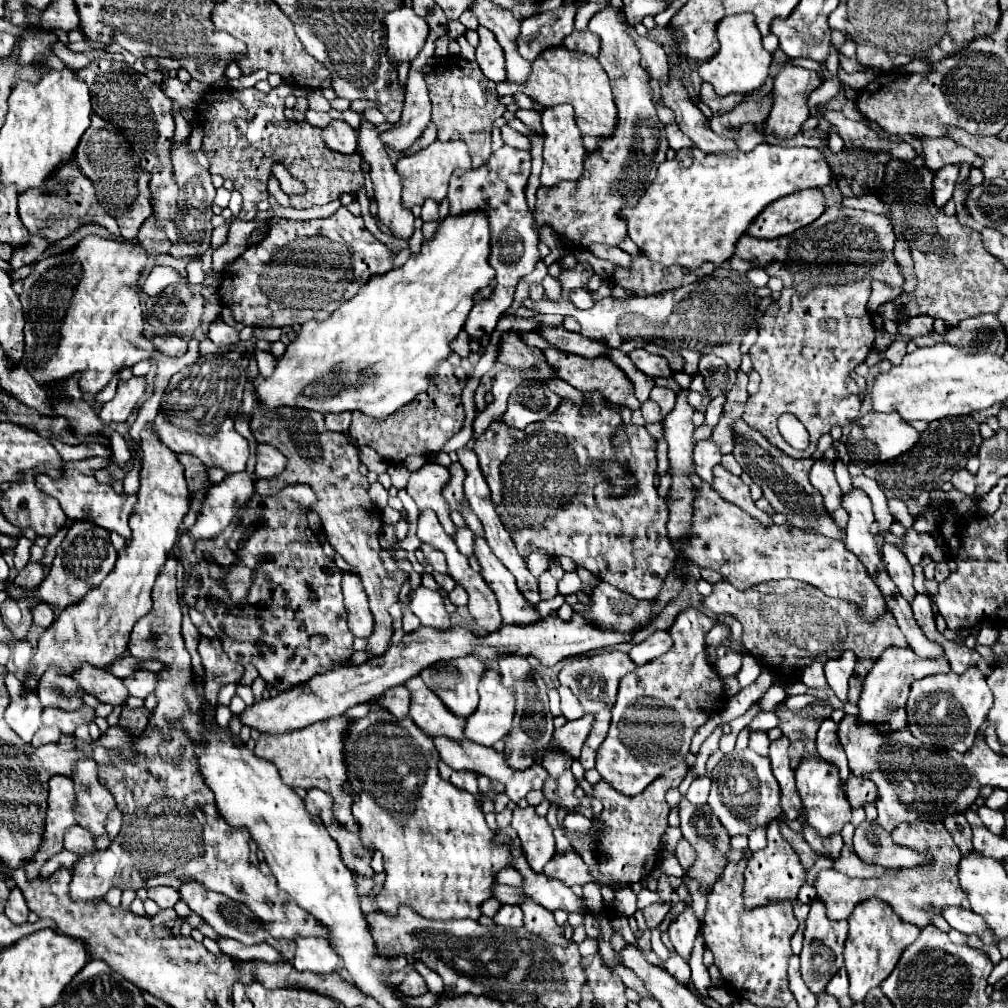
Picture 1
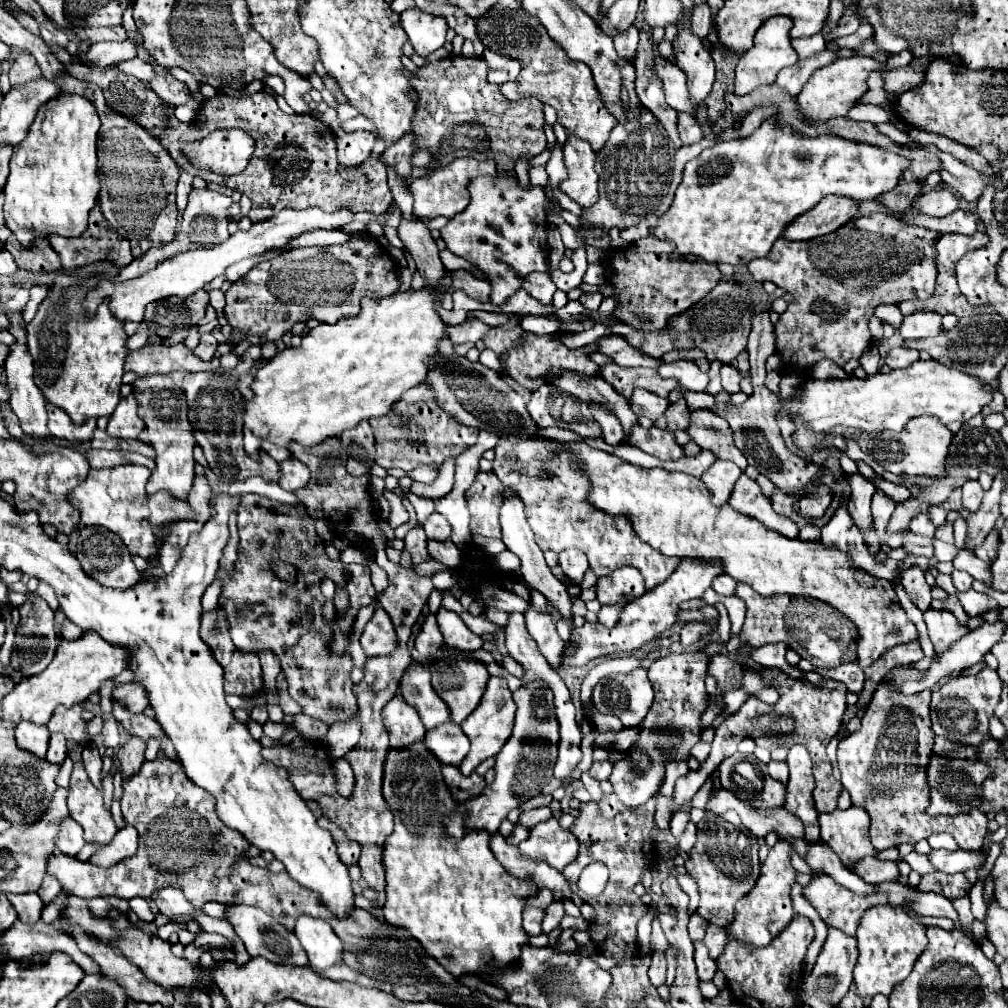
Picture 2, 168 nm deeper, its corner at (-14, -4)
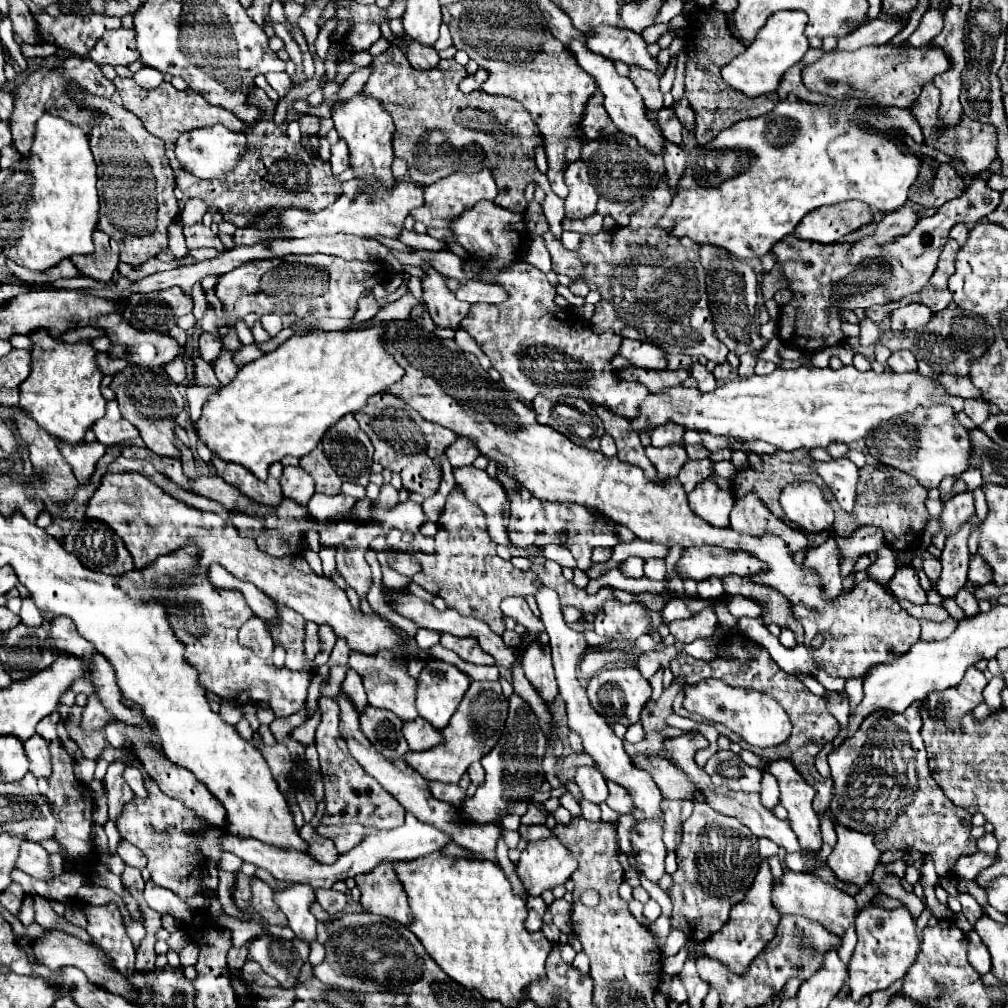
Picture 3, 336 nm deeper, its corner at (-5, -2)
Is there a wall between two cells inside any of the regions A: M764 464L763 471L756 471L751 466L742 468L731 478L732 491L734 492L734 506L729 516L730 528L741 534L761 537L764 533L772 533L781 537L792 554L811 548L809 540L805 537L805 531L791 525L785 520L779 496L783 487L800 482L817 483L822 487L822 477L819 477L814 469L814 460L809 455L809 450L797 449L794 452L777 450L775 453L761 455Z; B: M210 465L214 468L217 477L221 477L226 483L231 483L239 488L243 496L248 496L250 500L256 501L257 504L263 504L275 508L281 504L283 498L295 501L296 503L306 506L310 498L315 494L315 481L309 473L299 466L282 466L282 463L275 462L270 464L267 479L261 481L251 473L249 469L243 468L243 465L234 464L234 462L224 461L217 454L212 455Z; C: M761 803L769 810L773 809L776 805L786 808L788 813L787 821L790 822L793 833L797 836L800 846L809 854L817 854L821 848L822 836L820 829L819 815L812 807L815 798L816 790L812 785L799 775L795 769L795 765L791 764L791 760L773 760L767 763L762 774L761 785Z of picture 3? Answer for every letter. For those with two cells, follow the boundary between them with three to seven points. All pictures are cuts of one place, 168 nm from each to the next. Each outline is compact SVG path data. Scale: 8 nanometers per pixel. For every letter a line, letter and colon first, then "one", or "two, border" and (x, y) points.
A: two, border (734, 495), (743, 495), (748, 491), (752, 491), (775, 516), (784, 520)
B: two, border (283, 466), (280, 476), (280, 490), (283, 497)
C: two, border (765, 769), (777, 781), (779, 803)

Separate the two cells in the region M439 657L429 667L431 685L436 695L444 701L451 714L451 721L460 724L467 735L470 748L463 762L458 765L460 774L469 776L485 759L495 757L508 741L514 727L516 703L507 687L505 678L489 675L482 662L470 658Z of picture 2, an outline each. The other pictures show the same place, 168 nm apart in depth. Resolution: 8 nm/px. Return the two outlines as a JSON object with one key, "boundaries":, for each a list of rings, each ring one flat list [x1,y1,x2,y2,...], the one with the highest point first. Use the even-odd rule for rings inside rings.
{"boundaries":[[[443,656,439,657,439,660,429,667,430,675,432,676,431,685,436,695,439,695,447,705,451,714,451,721,455,724,460,724,479,705,490,675,482,662,470,660,469,657,451,658,444,656,444,658]],[[490,676,479,705,471,712,471,715,468,715,467,719,460,723,461,730,464,731,470,742,465,759,458,765,460,774,463,776,474,773,485,759,498,755,513,731,516,703,507,685,505,678]]]}

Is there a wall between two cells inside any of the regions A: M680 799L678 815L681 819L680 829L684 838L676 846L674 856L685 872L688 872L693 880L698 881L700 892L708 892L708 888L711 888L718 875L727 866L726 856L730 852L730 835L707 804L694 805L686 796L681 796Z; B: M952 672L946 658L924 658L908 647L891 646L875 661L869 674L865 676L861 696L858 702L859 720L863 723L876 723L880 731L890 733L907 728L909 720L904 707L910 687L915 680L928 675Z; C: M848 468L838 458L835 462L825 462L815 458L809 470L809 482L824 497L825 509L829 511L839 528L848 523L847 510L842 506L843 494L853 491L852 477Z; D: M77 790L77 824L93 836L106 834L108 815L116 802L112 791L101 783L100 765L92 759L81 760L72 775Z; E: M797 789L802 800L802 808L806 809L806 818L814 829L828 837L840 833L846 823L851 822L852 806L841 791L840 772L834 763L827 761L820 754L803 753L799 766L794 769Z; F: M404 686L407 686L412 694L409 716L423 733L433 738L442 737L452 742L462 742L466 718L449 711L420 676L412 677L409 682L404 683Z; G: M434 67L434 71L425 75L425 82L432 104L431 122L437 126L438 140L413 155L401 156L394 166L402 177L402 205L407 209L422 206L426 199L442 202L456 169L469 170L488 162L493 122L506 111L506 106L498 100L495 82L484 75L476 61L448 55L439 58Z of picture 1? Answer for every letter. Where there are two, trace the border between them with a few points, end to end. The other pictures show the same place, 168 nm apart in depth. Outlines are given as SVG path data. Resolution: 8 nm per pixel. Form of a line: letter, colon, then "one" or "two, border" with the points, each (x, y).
A: two, border (683, 838), (696, 853), (696, 858), (688, 871)
B: one
C: two, border (834, 462), (834, 475), (838, 486), (844, 493)
D: one
E: one
F: one
G: two, border (437, 140), (459, 139), (462, 141), (467, 147), (472, 167)

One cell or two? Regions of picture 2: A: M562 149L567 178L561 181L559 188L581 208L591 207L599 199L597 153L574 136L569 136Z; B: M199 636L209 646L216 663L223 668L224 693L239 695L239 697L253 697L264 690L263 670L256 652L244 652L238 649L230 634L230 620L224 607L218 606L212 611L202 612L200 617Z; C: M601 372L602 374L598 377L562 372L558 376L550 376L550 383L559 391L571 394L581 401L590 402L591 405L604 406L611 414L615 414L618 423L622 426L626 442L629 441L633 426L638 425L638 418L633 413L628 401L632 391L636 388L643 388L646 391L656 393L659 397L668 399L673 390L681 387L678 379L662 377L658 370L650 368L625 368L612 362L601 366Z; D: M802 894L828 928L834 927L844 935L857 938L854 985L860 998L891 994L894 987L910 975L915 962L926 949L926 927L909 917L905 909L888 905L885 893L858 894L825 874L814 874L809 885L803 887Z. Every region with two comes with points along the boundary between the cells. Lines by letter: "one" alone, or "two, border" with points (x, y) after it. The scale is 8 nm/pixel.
A: one
B: one
C: two, border (601, 375), (614, 388), (627, 400)
D: two, border (887, 904), (880, 903), (870, 906), (860, 917), (855, 935)

